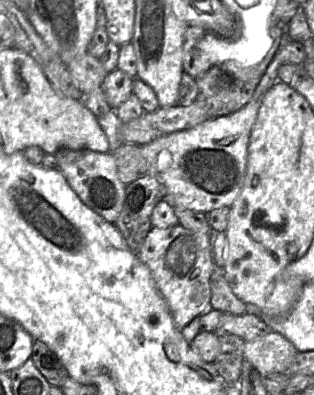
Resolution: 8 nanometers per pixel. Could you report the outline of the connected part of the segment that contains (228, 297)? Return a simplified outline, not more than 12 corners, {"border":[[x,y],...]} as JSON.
{"border":[[224,268],[210,276],[210,310],[242,315],[249,306],[232,291]]}

